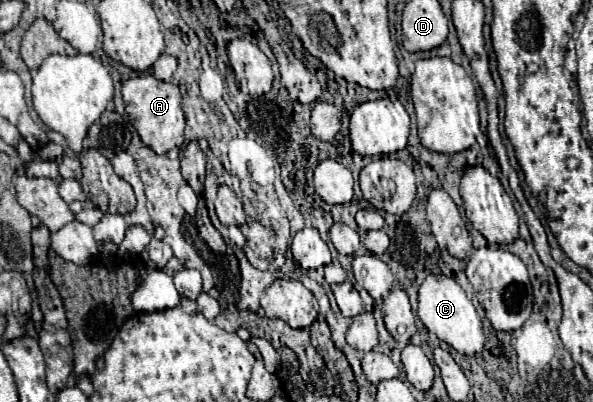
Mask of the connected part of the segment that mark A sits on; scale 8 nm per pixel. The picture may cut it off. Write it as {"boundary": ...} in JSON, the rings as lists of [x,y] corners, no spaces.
{"boundary":[[[140,74],[128,78],[122,84],[122,96],[126,104],[126,114],[140,134],[142,142],[152,148],[156,154],[166,154],[172,148],[180,148],[184,144],[184,112],[182,112],[182,96],[176,84],[168,84],[156,80],[152,74]]]}

